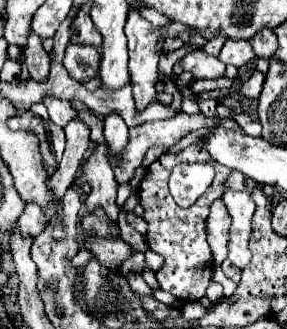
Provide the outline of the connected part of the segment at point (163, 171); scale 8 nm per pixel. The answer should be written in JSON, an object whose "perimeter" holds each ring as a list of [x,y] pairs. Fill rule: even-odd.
{"perimeter":[[[198,139],[196,143],[192,143],[190,147],[186,147],[184,151],[180,151],[178,155],[160,155],[146,171],[146,177],[142,179],[140,187],[138,187],[138,197],[140,197],[140,205],[144,207],[144,219],[148,221],[148,233],[146,233],[146,241],[148,247],[156,253],[160,253],[164,257],[164,267],[156,273],[156,279],[160,283],[162,291],[172,293],[174,297],[182,299],[182,301],[198,301],[200,297],[206,295],[206,287],[212,281],[212,269],[214,269],[214,261],[212,261],[212,253],[206,241],[206,217],[208,217],[208,209],[212,205],[214,199],[220,199],[226,193],[226,181],[228,175],[232,171],[228,167],[222,167],[220,163],[214,163],[214,159],[210,159],[210,153],[206,149],[204,139]],[[180,163],[210,163],[216,169],[214,181],[208,187],[208,191],[202,195],[202,199],[198,203],[194,203],[194,207],[182,209],[174,203],[172,195],[168,193],[168,177],[174,165]]]}

